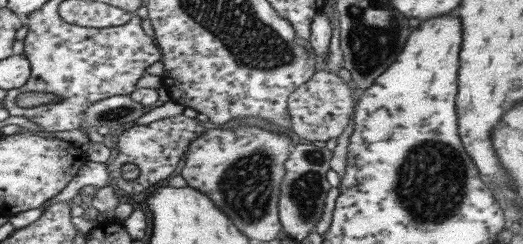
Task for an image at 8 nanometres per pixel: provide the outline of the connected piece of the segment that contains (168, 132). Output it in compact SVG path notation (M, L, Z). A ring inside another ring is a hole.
M183 114L161 118L148 125L132 126L118 137L117 147L120 149L120 155L116 163L108 167L108 171L118 181L118 187L122 187L126 193L148 193L156 183L168 179L178 169L178 163L185 157L188 148L192 147L192 140L201 137L204 131L206 132L206 127L200 121ZM130 163L140 167L140 176L136 180L126 180L122 174L123 167Z

